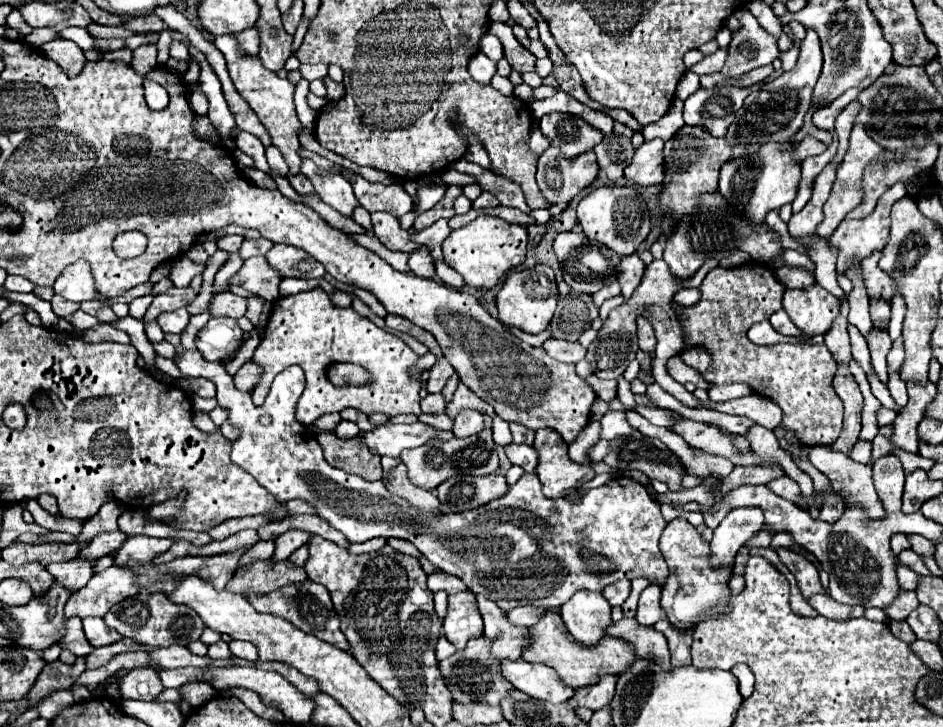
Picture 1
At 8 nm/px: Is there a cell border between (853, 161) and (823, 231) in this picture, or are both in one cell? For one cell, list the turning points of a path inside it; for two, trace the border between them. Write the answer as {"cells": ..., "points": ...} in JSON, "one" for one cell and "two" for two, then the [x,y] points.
{"cells":"one","points":[[841,210]]}

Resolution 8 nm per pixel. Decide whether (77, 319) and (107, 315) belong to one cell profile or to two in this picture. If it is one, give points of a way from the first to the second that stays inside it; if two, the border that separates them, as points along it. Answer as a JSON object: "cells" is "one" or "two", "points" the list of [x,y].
{"cells":"two","points":[[80,310],[84,311],[84,313],[88,313],[88,315],[93,315],[94,317],[97,317],[101,322]]}

